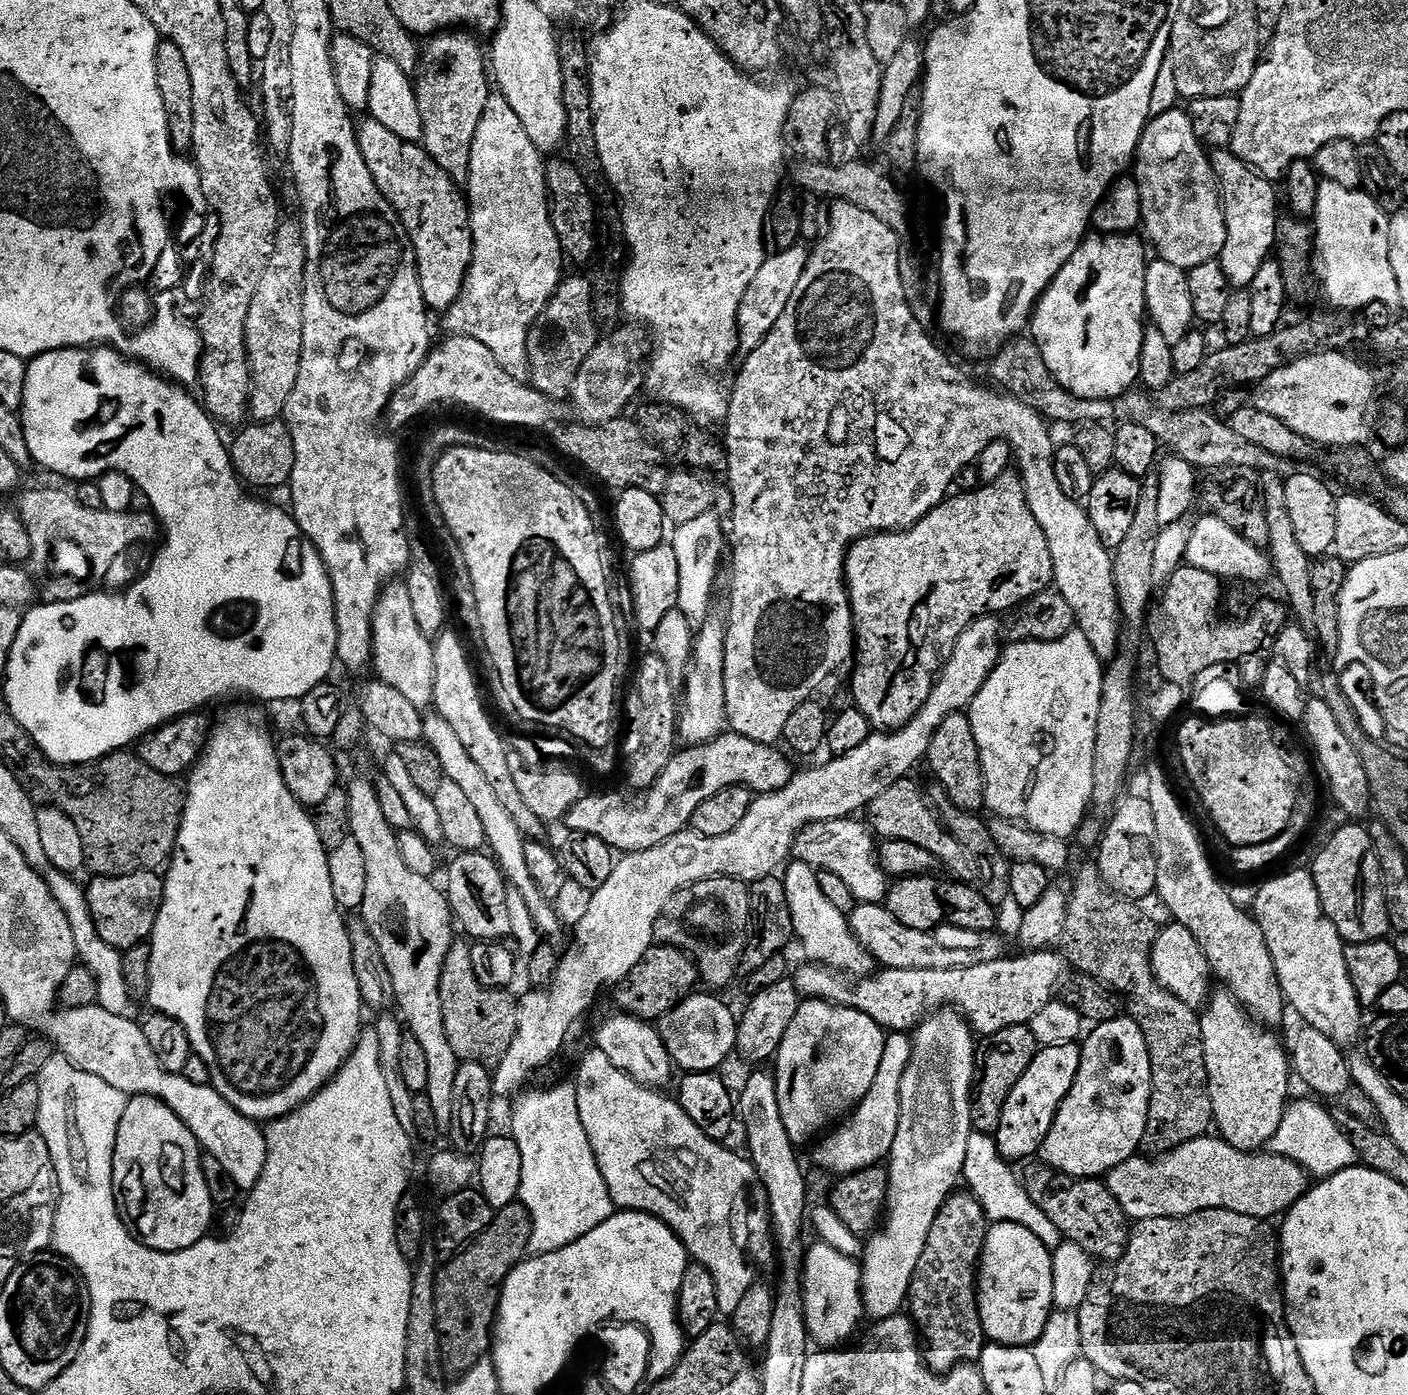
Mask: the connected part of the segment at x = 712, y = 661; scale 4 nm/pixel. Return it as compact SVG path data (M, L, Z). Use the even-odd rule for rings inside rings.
M709 618L705 620L703 624L699 625L698 631L694 636L694 643L692 645L692 663L688 669L688 675L682 684L682 687L684 687L684 704L682 700L682 707L678 712L678 736L679 739L688 746L705 744L708 740L712 740L715 736L719 736L726 728L726 686L724 685L724 655L726 654L726 638L724 637L725 627L726 624L723 619L715 620L715 618Z

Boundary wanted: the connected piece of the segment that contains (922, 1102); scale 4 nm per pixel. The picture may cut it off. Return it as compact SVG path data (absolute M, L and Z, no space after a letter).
M937 1010L924 1017L916 1025L911 1033L912 1057L906 1066L906 1074L902 1078L902 1090L900 1091L900 1117L898 1118L898 1134L894 1138L892 1155L887 1157L886 1169L888 1172L888 1199L886 1211L882 1223L871 1235L867 1237L862 1248L862 1295L864 1297L864 1311L873 1321L885 1320L897 1315L905 1307L908 1298L908 1287L912 1281L914 1270L918 1266L918 1258L922 1258L922 1250L926 1250L926 1238L930 1236L930 1226L934 1226L934 1218L942 1210L942 1206L949 1203L952 1187L961 1183L964 1175L964 1163L966 1162L966 1146L970 1142L970 1134L974 1130L974 1101L972 1099L972 1085L977 1079L976 1075L976 1053L978 1051L978 1040L972 1030L972 1025L955 1010Z

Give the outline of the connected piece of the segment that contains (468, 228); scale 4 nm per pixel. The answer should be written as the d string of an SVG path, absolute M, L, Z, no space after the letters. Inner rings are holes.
M371 118L359 121L356 141L362 150L362 158L366 158L366 166L370 166L378 190L400 215L402 226L408 232L410 242L414 246L420 283L426 286L425 306L433 313L447 312L460 297L464 280L468 277L468 267L472 265L472 214L461 185L457 184L450 174L446 174L446 170L442 170L442 166L438 166L434 158L430 158L423 146L411 140L403 140L394 130L386 130L382 122Z

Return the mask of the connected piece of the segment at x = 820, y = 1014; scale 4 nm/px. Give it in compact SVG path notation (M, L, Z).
M805 999L801 1003L774 1057L778 1110L782 1110L782 1123L786 1125L786 1134L790 1134L793 1144L803 1146L807 1140L815 1141L829 1125L851 1113L862 1102L862 1098L870 1094L870 1086L874 1086L874 1077L878 1075L878 1065L882 1063L885 1035L885 1029L874 1022L874 1018L862 1014L856 1008L827 1004L825 1000Z

